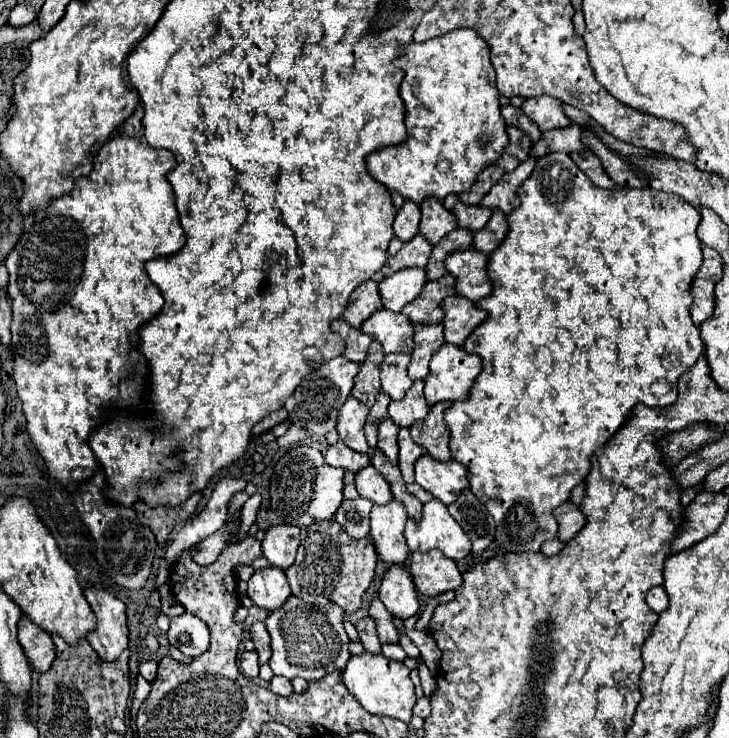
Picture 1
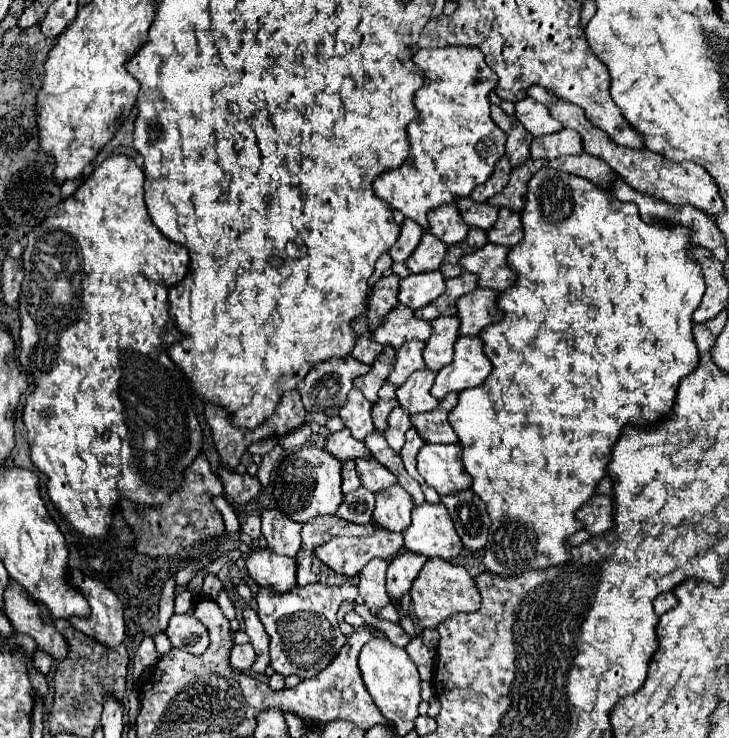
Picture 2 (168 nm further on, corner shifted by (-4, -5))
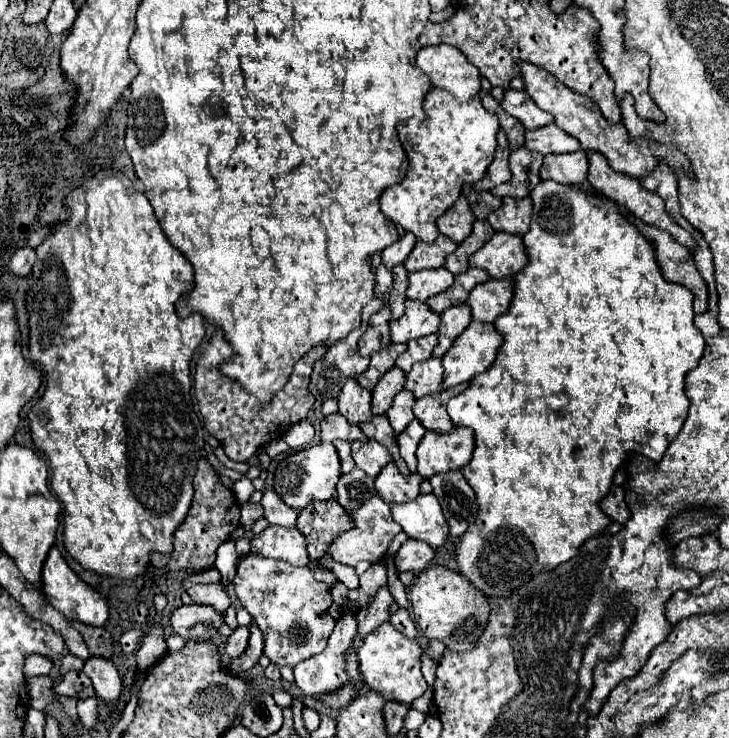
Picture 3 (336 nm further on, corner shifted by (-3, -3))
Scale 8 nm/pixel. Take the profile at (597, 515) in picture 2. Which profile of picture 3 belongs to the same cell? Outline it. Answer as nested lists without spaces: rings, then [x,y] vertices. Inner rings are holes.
[[[613,485],[606,499],[602,501],[602,509],[618,523],[626,523],[630,519],[630,507],[626,503],[626,493],[623,486]]]

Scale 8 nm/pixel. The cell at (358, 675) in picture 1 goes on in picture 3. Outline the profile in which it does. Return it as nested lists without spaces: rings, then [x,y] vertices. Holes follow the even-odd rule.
[[[390,621],[382,623],[372,633],[368,633],[356,651],[364,683],[372,691],[380,693],[384,699],[400,701],[406,705],[410,705],[416,697],[424,695],[424,691],[428,689],[428,685],[420,673],[422,653],[424,653],[422,645],[416,639],[408,639],[406,635],[402,635]]]

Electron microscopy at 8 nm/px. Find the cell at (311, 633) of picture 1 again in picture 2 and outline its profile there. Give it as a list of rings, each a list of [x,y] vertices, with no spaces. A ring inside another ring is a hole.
[[[351,583],[327,587],[327,585],[305,585],[293,587],[291,591],[277,595],[271,589],[259,589],[257,605],[259,619],[271,637],[271,667],[281,675],[297,675],[301,679],[315,677],[323,671],[343,649],[347,637],[341,633],[337,623],[337,611],[343,601],[353,601],[357,587]]]

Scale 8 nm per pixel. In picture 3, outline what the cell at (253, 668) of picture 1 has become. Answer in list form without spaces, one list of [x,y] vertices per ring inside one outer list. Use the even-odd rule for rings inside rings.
[[[236,627],[236,629],[232,631],[232,635],[226,639],[226,653],[228,653],[230,657],[242,655],[244,649],[248,647],[248,635],[250,635],[248,627]]]

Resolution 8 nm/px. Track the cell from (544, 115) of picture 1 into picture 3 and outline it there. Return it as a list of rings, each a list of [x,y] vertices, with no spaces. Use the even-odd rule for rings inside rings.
[[[508,89],[504,93],[504,99],[500,105],[506,113],[516,117],[526,129],[538,129],[538,127],[544,127],[546,123],[554,121],[550,113],[538,109],[538,105],[528,97],[526,91]]]

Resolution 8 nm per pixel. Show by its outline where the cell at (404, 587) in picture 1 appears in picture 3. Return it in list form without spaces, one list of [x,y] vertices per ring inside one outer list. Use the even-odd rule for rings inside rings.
[[[408,539],[400,551],[396,553],[396,565],[398,565],[398,573],[402,571],[412,571],[412,573],[418,573],[422,571],[434,557],[434,549],[428,545],[428,543],[422,543],[422,541],[414,541],[414,539]]]

